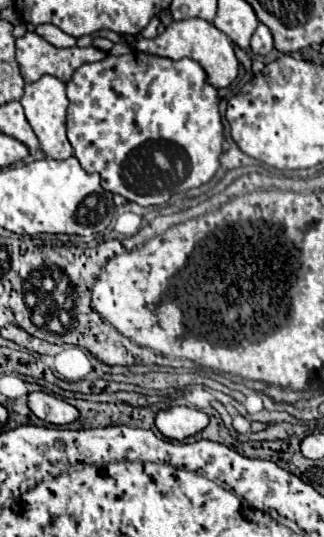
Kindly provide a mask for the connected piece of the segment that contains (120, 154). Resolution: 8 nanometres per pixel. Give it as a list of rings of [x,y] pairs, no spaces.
[[[130,52],[130,54],[122,54],[122,56],[108,54],[100,62],[80,66],[76,70],[76,74],[72,76],[72,80],[66,82],[66,88],[68,88],[68,100],[70,100],[66,126],[68,126],[68,140],[74,148],[74,156],[80,160],[80,164],[86,172],[98,172],[102,176],[102,186],[106,190],[110,190],[112,194],[120,194],[128,202],[136,202],[140,206],[160,206],[160,204],[166,204],[174,194],[208,184],[212,180],[212,176],[216,174],[216,170],[220,168],[220,154],[222,154],[222,144],[224,144],[224,124],[222,124],[222,116],[218,112],[218,92],[212,84],[208,84],[206,72],[194,60],[190,60],[190,58],[170,60],[170,58],[160,58],[160,56],[152,56],[152,54],[144,54],[144,52]]]

